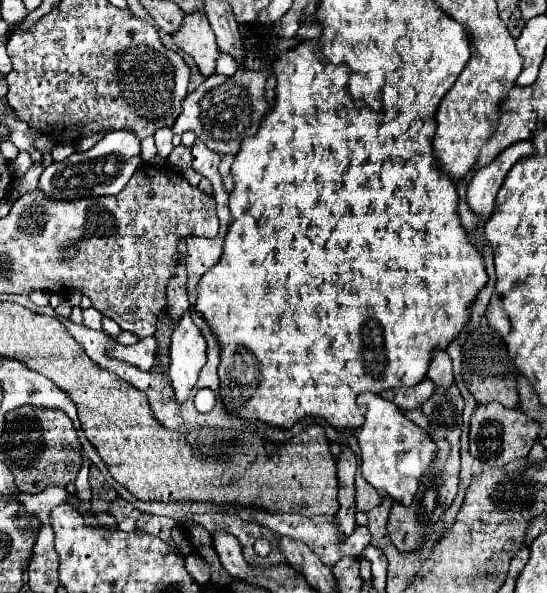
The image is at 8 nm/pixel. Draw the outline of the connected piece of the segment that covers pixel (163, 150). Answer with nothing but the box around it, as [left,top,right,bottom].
[154,126,174,156]

